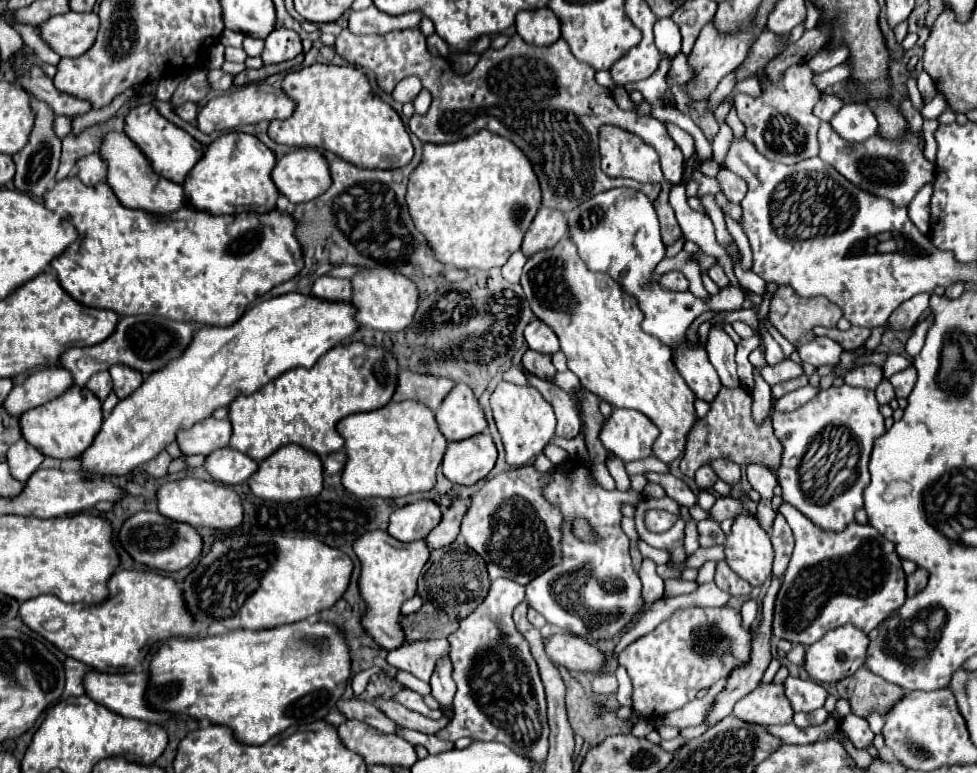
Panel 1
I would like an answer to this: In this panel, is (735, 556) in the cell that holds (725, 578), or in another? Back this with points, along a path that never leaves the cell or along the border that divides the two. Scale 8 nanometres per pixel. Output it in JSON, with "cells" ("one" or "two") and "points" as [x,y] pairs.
{"cells":"two","points":[[725,560],[728,563],[728,566],[730,566],[730,568],[740,578],[742,578],[742,580],[747,580],[750,583],[750,586],[753,587]]}

